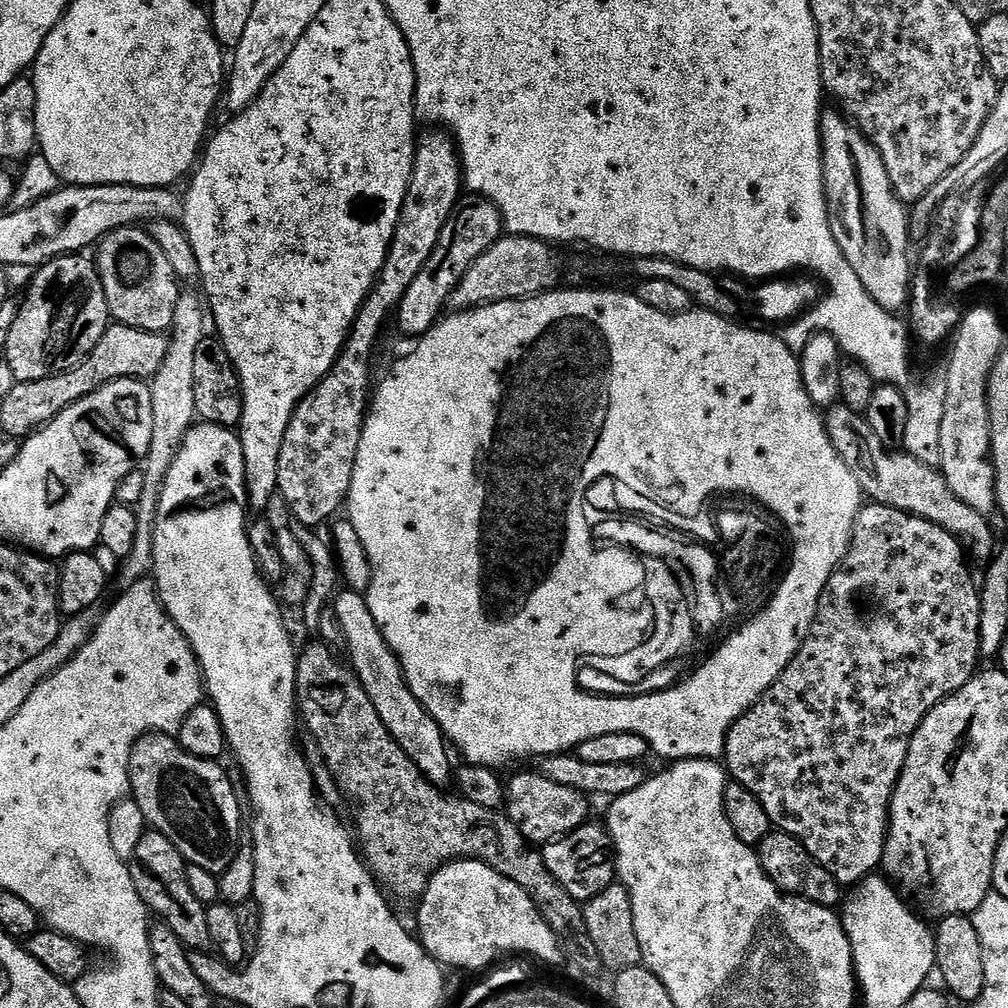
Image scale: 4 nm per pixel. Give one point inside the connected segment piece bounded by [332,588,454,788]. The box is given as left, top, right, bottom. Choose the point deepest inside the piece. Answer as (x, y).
(373, 661)

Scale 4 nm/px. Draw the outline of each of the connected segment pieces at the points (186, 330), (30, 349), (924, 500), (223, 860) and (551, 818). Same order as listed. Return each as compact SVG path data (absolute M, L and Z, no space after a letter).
M181 291L174 306L172 327L168 336L166 362L154 374L150 381L152 393L150 402L154 410L154 434L148 443L148 452L142 457L142 471L146 487L142 489L142 498L135 505L138 518L138 534L134 538L134 550L123 557L125 581L143 580L152 571L152 539L154 538L154 522L160 501L160 491L164 485L170 466L174 466L174 458L186 438L186 434L197 423L198 417L194 406L194 357L198 346L206 338L206 308L201 297L192 292Z
M84 254L55 256L35 269L36 277L33 278L24 301L19 301L14 326L10 326L6 350L2 353L3 359L8 359L8 368L12 371L13 381L30 382L76 367L92 355L94 346L98 346L102 334L106 334L110 315L103 280L97 268L97 261L92 258L87 260L86 257Z
M837 402L823 413L824 429L838 450L838 458L850 466L850 474L858 478L861 493L871 503L890 506L894 510L908 512L923 520L942 526L950 535L956 537L966 549L967 555L981 562L992 559L997 551L996 536L988 525L989 517L978 510L970 510L962 498L950 490L944 473L939 468L918 462L906 450L893 450L874 434L867 415L850 410L849 406Z
M150 732L140 737L132 748L130 758L130 796L138 802L149 829L166 834L170 842L182 853L184 859L194 866L210 870L210 874L223 876L232 865L232 859L240 848L240 800L230 777L224 773L223 763L203 760L190 754L180 745L175 735Z
M539 770L520 772L506 784L506 814L514 822L514 826L518 826L518 830L522 830L522 834L534 846L551 844L553 840L569 836L573 830L580 828L589 819L588 804L590 804L589 797L584 793L546 778Z

